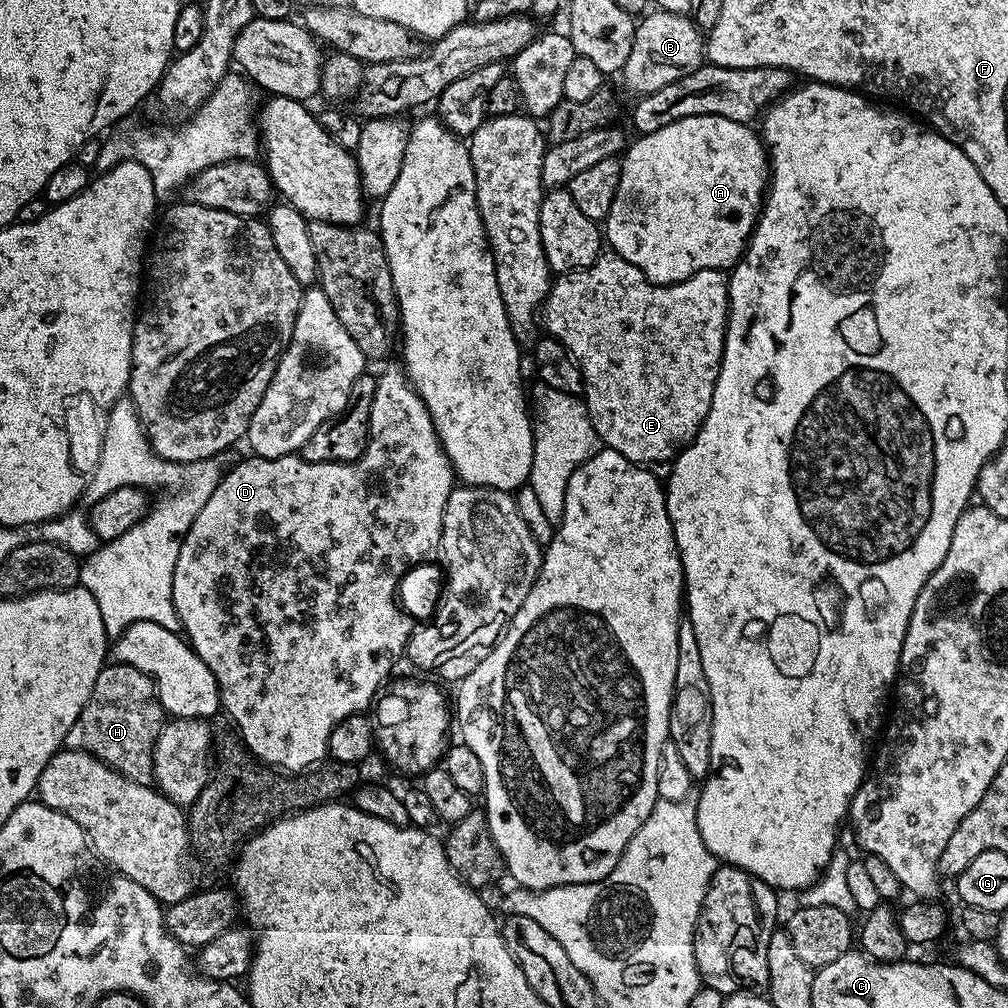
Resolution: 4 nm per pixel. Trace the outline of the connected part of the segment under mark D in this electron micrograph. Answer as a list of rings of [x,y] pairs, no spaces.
[[[399,367],[388,368],[384,373],[379,373],[376,376],[374,402],[370,402],[368,445],[358,460],[351,460],[348,464],[315,464],[304,459],[303,455],[300,454],[283,456],[282,458],[262,458],[255,454],[249,455],[249,457],[249,460],[244,460],[241,464],[236,464],[233,468],[229,467],[225,471],[218,482],[218,486],[214,490],[214,494],[210,494],[210,499],[206,501],[206,506],[202,506],[202,511],[199,512],[198,518],[194,518],[190,530],[186,530],[184,541],[182,542],[182,550],[178,550],[178,562],[174,562],[174,594],[172,595],[174,598],[174,610],[180,619],[180,627],[183,635],[186,637],[188,643],[192,645],[192,649],[198,654],[198,658],[202,658],[202,662],[210,668],[210,674],[216,679],[216,685],[220,691],[220,706],[223,715],[226,714],[232,719],[233,725],[231,724],[231,727],[234,729],[240,743],[244,745],[251,756],[256,757],[259,763],[273,770],[279,770],[284,774],[299,774],[311,769],[313,766],[319,765],[328,756],[330,730],[334,730],[334,726],[338,726],[338,722],[342,722],[342,718],[350,718],[351,716],[367,713],[373,707],[378,693],[383,689],[389,677],[393,675],[391,672],[392,667],[396,664],[396,659],[399,656],[403,657],[405,655],[408,639],[410,639],[414,631],[414,620],[398,603],[397,592],[399,590],[400,579],[411,568],[425,563],[427,556],[424,555],[427,552],[433,552],[433,554],[439,553],[440,539],[442,538],[442,514],[446,510],[446,498],[450,498],[454,487],[454,473],[452,471],[452,464],[448,460],[444,448],[440,445],[436,427],[430,418],[430,410],[426,410],[422,398],[412,388],[412,383],[408,381],[407,376],[404,375]]]

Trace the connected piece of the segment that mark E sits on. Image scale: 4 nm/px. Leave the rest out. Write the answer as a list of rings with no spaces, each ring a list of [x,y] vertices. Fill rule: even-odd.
[[[608,250],[597,256],[596,261],[588,268],[579,268],[573,272],[557,275],[553,279],[552,289],[548,291],[538,316],[542,321],[543,331],[563,342],[566,350],[572,355],[572,359],[576,361],[576,365],[580,367],[580,373],[584,379],[582,399],[594,422],[594,430],[598,430],[601,445],[618,450],[618,454],[622,454],[622,458],[626,458],[632,464],[668,466],[679,452],[696,439],[706,414],[710,414],[710,402],[714,398],[714,386],[718,382],[720,363],[724,353],[724,331],[728,325],[728,276],[721,269],[698,270],[698,274],[686,278],[680,284],[652,284],[644,277],[642,270],[638,270],[638,266],[630,266],[626,258]]]

